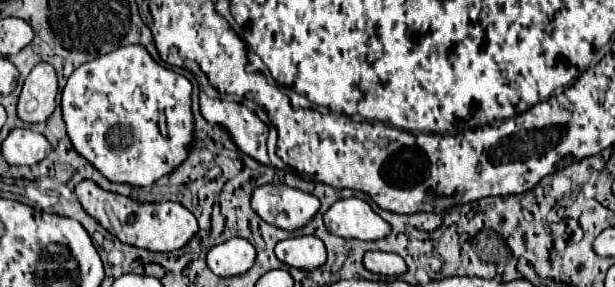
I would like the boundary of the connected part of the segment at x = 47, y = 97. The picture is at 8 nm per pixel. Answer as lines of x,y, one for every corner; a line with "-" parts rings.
38,63
24,81
18,99
18,117
26,123
44,123
54,107
58,93
58,77
50,63

